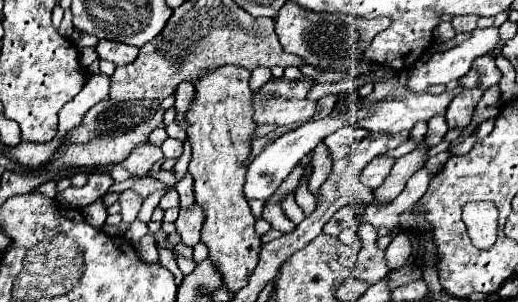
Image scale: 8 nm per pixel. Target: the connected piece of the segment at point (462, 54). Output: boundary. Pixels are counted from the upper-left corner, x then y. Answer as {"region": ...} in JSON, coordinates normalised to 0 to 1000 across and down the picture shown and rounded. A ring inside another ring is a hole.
{"region":[[[950,86],[950,93],[923,93],[907,113],[903,132],[888,139],[884,152],[861,166],[861,172],[846,172],[838,179],[826,212],[815,212],[815,205],[803,205],[795,225],[792,225],[792,258],[788,258],[788,278],[780,285],[784,298],[792,305],[826,305],[830,285],[838,278],[865,278],[869,265],[884,265],[892,258],[907,225],[911,225],[911,205],[927,185],[938,185],[938,179],[950,179],[954,166],[961,166],[969,152],[969,126],[961,113],[961,93]]]}

